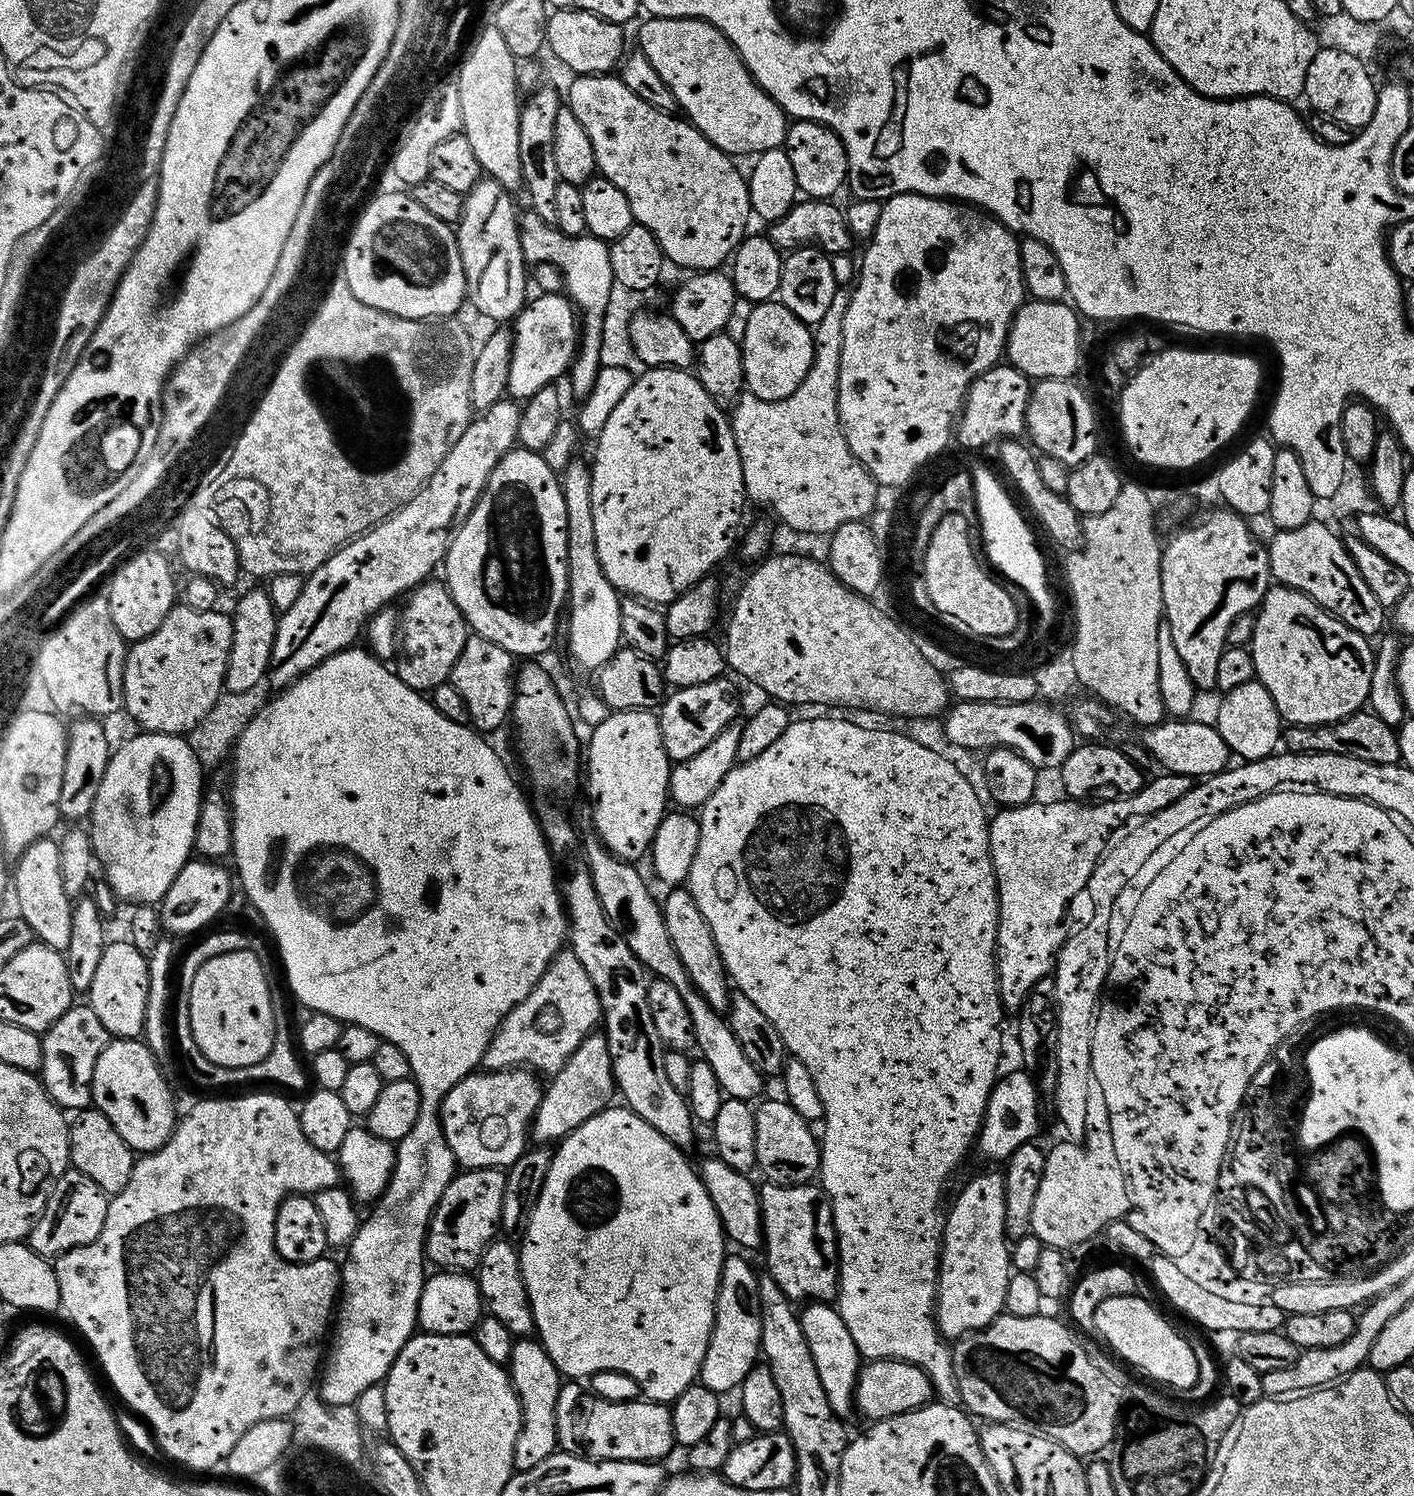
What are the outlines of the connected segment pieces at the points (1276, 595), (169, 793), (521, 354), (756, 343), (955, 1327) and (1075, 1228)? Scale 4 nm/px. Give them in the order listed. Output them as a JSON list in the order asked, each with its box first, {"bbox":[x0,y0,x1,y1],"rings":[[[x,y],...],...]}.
[{"bbox":[1250,583,1375,725],"rings":[[[1273,583],[1268,589],[1268,593],[1260,600],[1260,607],[1254,612],[1256,621],[1254,622],[1254,634],[1250,651],[1254,658],[1255,679],[1260,681],[1266,690],[1270,690],[1270,698],[1274,698],[1274,706],[1278,706],[1278,714],[1285,725],[1294,724],[1333,724],[1339,720],[1344,720],[1348,716],[1361,711],[1368,704],[1368,695],[1370,694],[1371,675],[1374,674],[1375,655],[1373,645],[1369,637],[1358,634],[1358,630],[1350,630],[1338,618],[1334,618],[1322,606],[1314,603],[1306,594],[1302,594],[1293,588],[1287,588],[1284,584]]]},{"bbox":[90,731,206,905],"rings":[[[141,731],[139,735],[130,737],[117,752],[115,749],[109,755],[106,774],[102,774],[98,794],[94,794],[90,817],[92,849],[96,851],[99,867],[104,867],[103,879],[113,896],[121,901],[132,900],[133,905],[163,900],[170,882],[174,882],[182,866],[188,863],[196,842],[200,801],[206,788],[205,769],[183,735],[150,731]]]},{"bbox":[506,292,578,402],"rings":[[[546,292],[537,297],[537,300],[529,299],[526,306],[516,313],[514,323],[510,328],[512,357],[510,358],[506,392],[516,402],[528,400],[534,394],[538,394],[538,390],[555,385],[556,379],[563,372],[565,375],[571,369],[572,361],[578,351],[578,312],[572,301],[568,299],[567,295],[560,292]]]},{"bbox":[740,299,816,400],"rings":[[[775,299],[757,303],[740,339],[747,391],[763,400],[781,400],[794,394],[812,365],[812,355],[816,349],[812,343],[812,333],[809,325],[803,324],[787,306]]]},{"bbox":[936,1171,1012,1338],"rings":[[[1003,1171],[996,1172],[980,1172],[960,1193],[956,1196],[952,1208],[947,1209],[944,1218],[944,1234],[940,1241],[940,1278],[936,1282],[936,1328],[940,1331],[940,1335],[945,1338],[959,1338],[967,1336],[969,1332],[979,1332],[985,1328],[989,1322],[995,1320],[997,1316],[1004,1312],[1004,1303],[1006,1302],[1006,1282],[1008,1277],[1012,1275],[1012,1258],[1010,1255],[1010,1241],[1004,1235],[1006,1230],[1006,1202],[1004,1201],[1004,1174]]]},{"bbox":[1030,1143,1130,1250],"rings":[[[1067,1143],[1056,1144],[1052,1149],[1047,1149],[1046,1166],[1038,1182],[1038,1195],[1034,1197],[1030,1229],[1045,1246],[1061,1250],[1069,1250],[1068,1248],[1098,1235],[1099,1232],[1101,1235],[1110,1222],[1121,1219],[1125,1215],[1124,1211],[1129,1211],[1130,1208],[1128,1187],[1118,1166],[1118,1158],[1114,1154],[1112,1144]]]}]

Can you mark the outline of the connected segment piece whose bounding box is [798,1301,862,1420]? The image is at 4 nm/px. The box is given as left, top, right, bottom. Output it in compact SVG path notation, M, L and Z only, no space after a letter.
M811 1301L801 1307L798 1315L802 1334L805 1335L810 1356L814 1360L818 1378L821 1379L822 1388L826 1393L826 1400L837 1417L843 1420L849 1419L849 1414L854 1410L857 1374L862 1366L862 1357L854 1345L854 1338L851 1337L850 1330L846 1330L839 1309L831 1303Z

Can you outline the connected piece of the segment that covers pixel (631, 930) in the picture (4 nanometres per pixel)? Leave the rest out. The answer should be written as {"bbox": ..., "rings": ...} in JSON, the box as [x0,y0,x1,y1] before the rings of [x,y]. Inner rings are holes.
{"bbox":[583,834,766,1101],"rings":[[[589,834],[583,837],[584,861],[592,872],[594,890],[600,895],[600,905],[606,914],[606,918],[626,938],[626,946],[634,950],[638,962],[653,977],[668,980],[678,994],[682,994],[682,1002],[686,1002],[686,1010],[690,1010],[690,1022],[694,1022],[695,1047],[700,1048],[702,1060],[714,1070],[714,1075],[720,1083],[720,1088],[725,1097],[734,1100],[751,1101],[752,1096],[761,1095],[760,1087],[766,1084],[765,1077],[760,1071],[742,1054],[742,1046],[738,1046],[738,1038],[734,1038],[732,1029],[728,1027],[727,1019],[721,1013],[715,1012],[698,994],[698,990],[690,982],[686,974],[686,966],[678,962],[678,954],[674,950],[674,942],[670,942],[670,934],[666,934],[666,922],[664,921],[664,909],[661,901],[652,897],[646,881],[640,877],[635,863],[622,860],[613,852],[605,848],[599,836]]]}

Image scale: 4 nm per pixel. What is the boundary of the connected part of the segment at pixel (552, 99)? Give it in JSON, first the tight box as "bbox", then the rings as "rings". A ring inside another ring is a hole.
{"bbox":[519,85,562,224],"rings":[[[539,85],[521,105],[519,116],[519,161],[522,162],[523,187],[530,196],[531,211],[547,224],[556,224],[555,191],[561,183],[554,159],[554,125],[562,107],[562,96],[552,86]]]}

